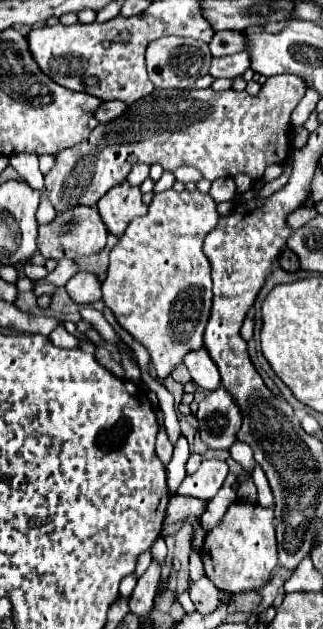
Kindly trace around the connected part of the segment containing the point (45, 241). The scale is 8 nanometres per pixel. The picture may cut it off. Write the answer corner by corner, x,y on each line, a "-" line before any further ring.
75,207
75,209
69,209
65,213
57,213
55,219
47,225
39,225
39,237
37,237
37,245
39,245
39,251
45,259
79,259
79,257
85,257
85,255
93,255
93,253
99,253
103,247
105,247
105,241
107,241
107,227
105,223
101,221
99,217
99,211
93,209
93,207

